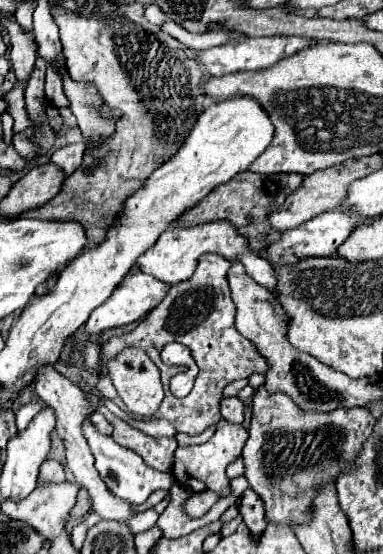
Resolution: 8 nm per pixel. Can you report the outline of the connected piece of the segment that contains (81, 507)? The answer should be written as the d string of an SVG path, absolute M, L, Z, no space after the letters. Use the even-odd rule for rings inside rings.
M80 489L78 501L76 501L76 505L72 507L70 519L72 519L72 521L80 521L84 515L88 515L90 509L92 509L92 501L90 501L90 497L88 497L88 491L86 491L86 489Z

